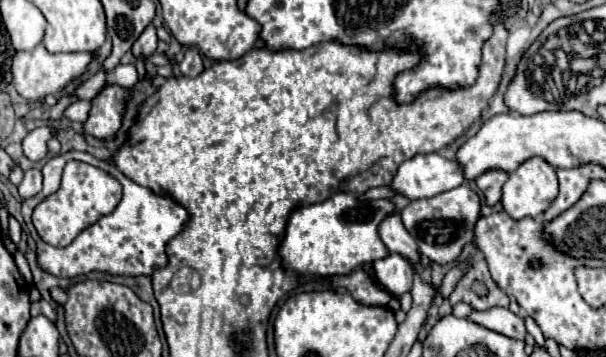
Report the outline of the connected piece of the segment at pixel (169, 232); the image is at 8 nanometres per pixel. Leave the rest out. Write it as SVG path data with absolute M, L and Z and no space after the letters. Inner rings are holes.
M72 150L66 154L54 156L42 166L42 174L44 174L44 188L30 200L22 202L22 216L30 230L30 236L36 240L36 260L44 272L58 276L58 278L76 278L76 276L82 276L88 272L106 272L112 276L152 276L154 270L164 268L168 264L166 244L168 244L168 240L176 238L188 224L188 210L180 202L172 200L170 196L156 194L150 188L144 188L144 186L132 182L114 164L98 160L88 152ZM68 160L84 160L92 166L100 166L104 172L112 174L122 184L124 196L122 196L122 202L114 208L114 212L110 212L108 216L102 216L96 224L84 228L72 240L72 244L68 244L66 248L54 248L38 236L38 232L32 224L32 212L46 196L50 196L52 192L58 190Z

